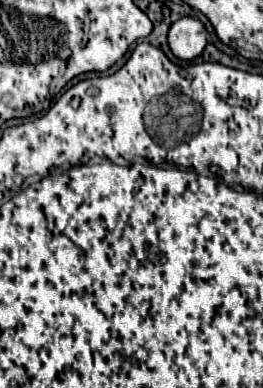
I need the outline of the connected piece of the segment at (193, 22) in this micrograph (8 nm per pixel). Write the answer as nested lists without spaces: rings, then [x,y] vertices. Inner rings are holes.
[[[192,16],[180,18],[170,26],[168,46],[172,54],[180,60],[194,60],[202,54],[206,46],[206,30],[204,24]]]

